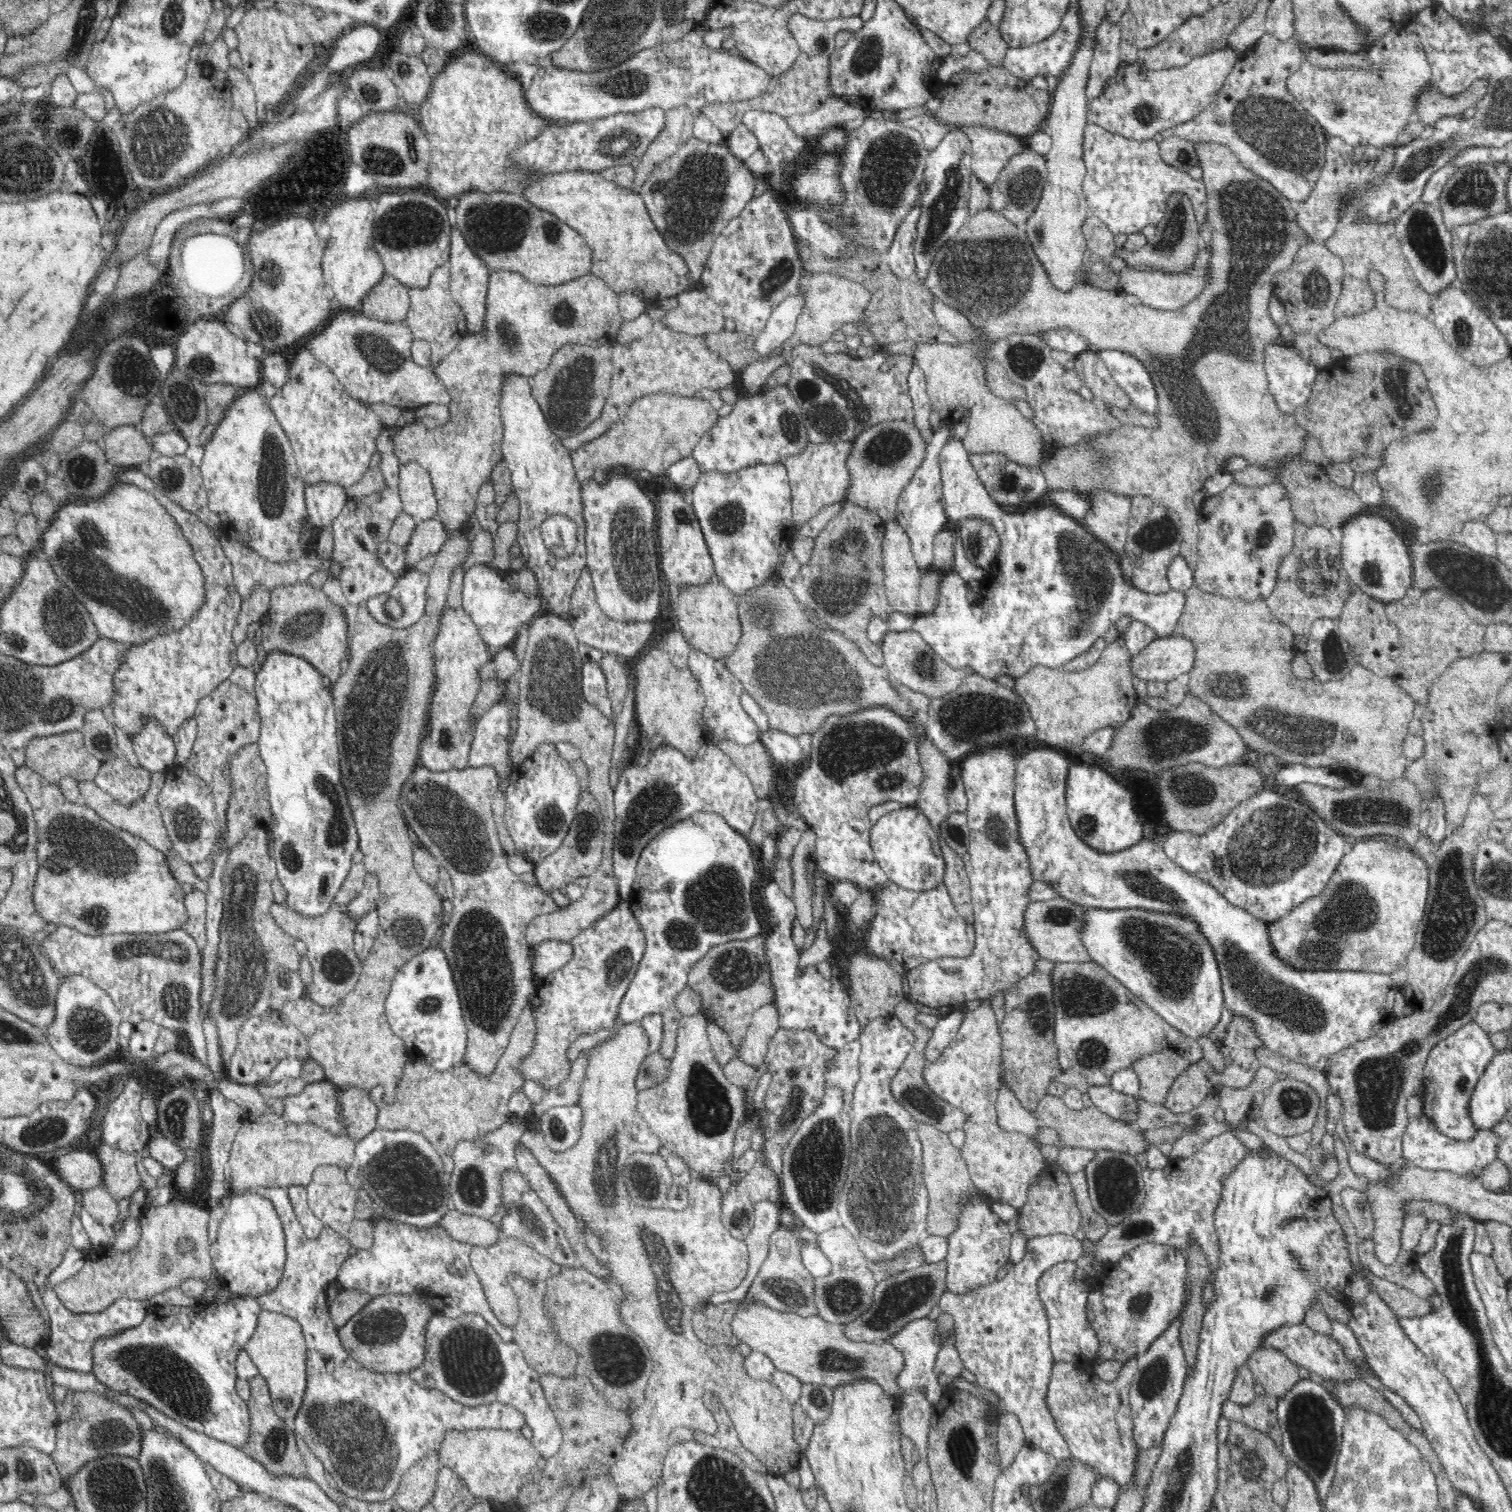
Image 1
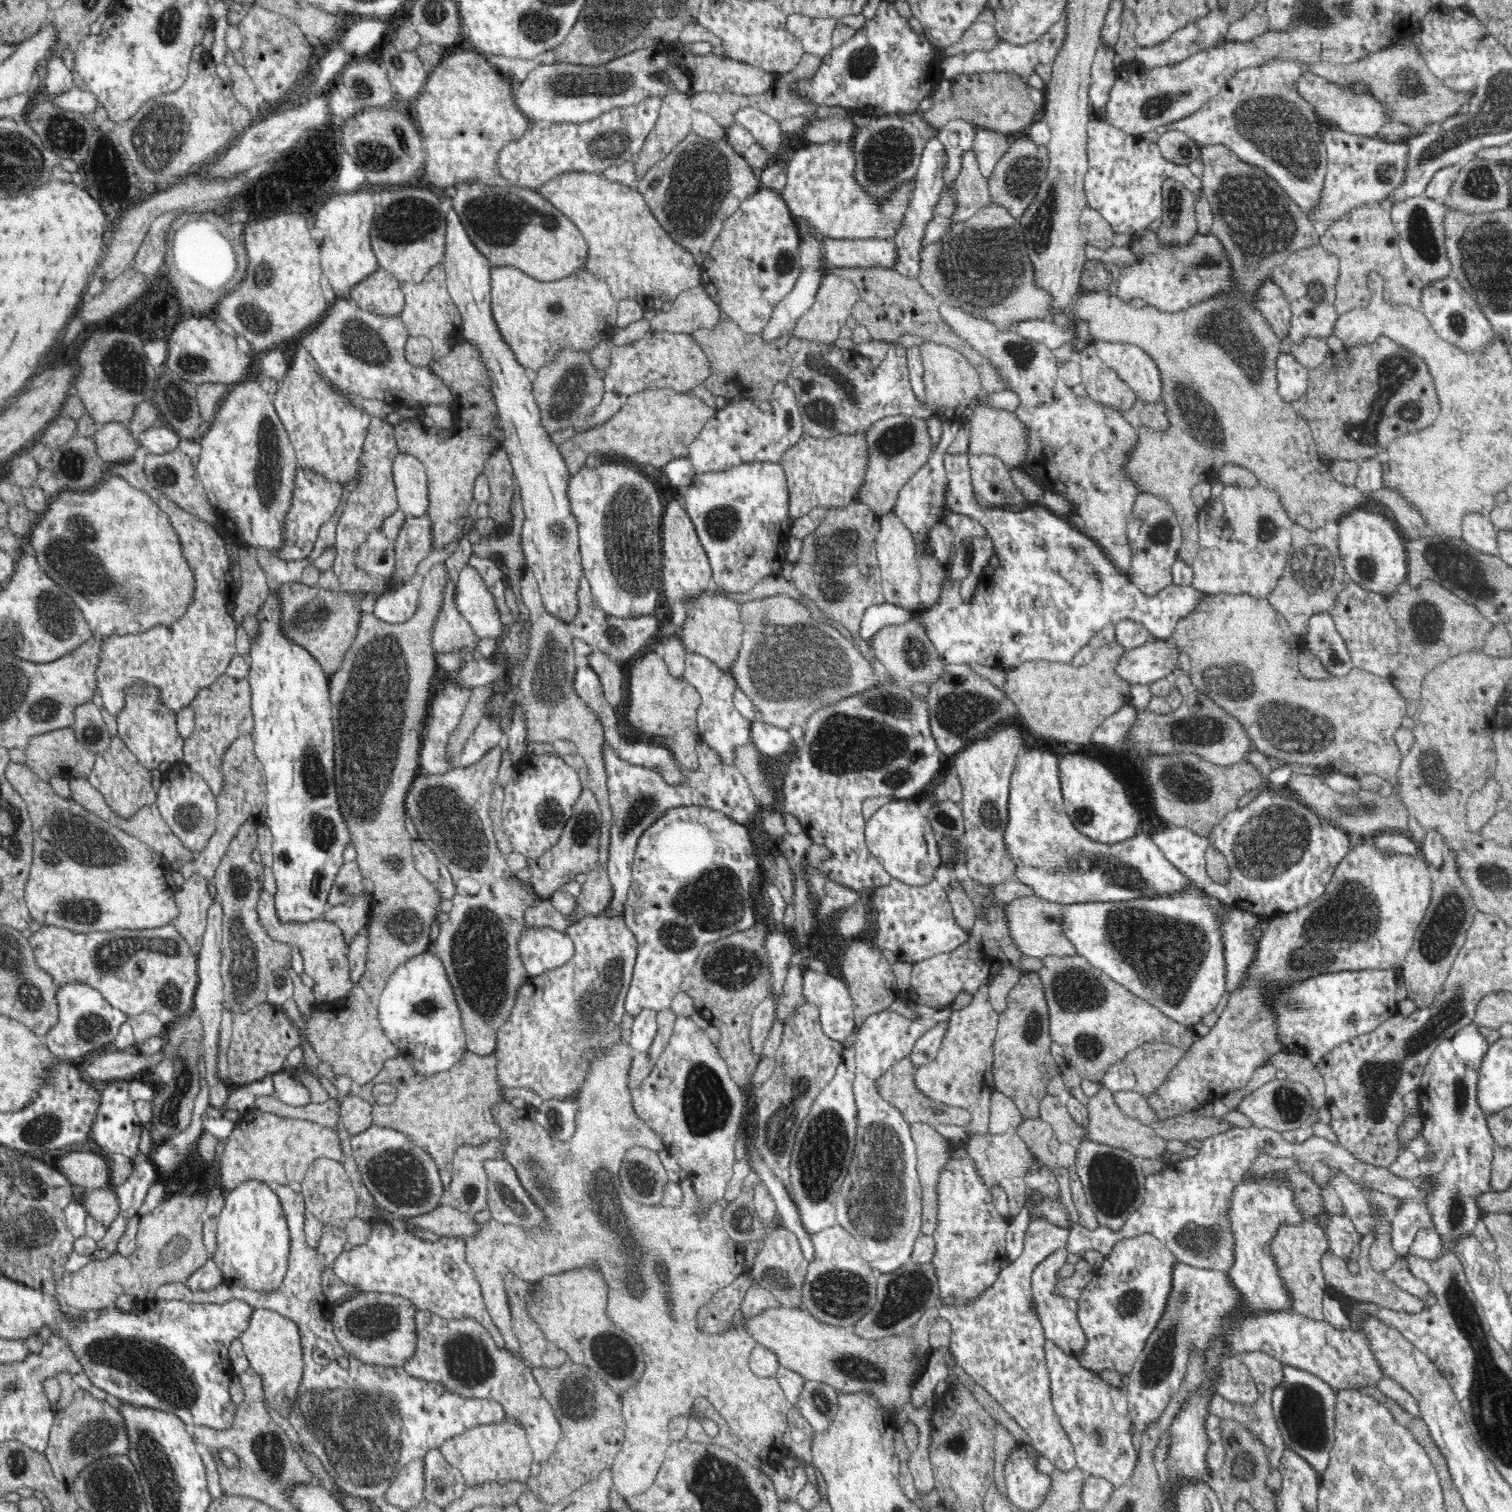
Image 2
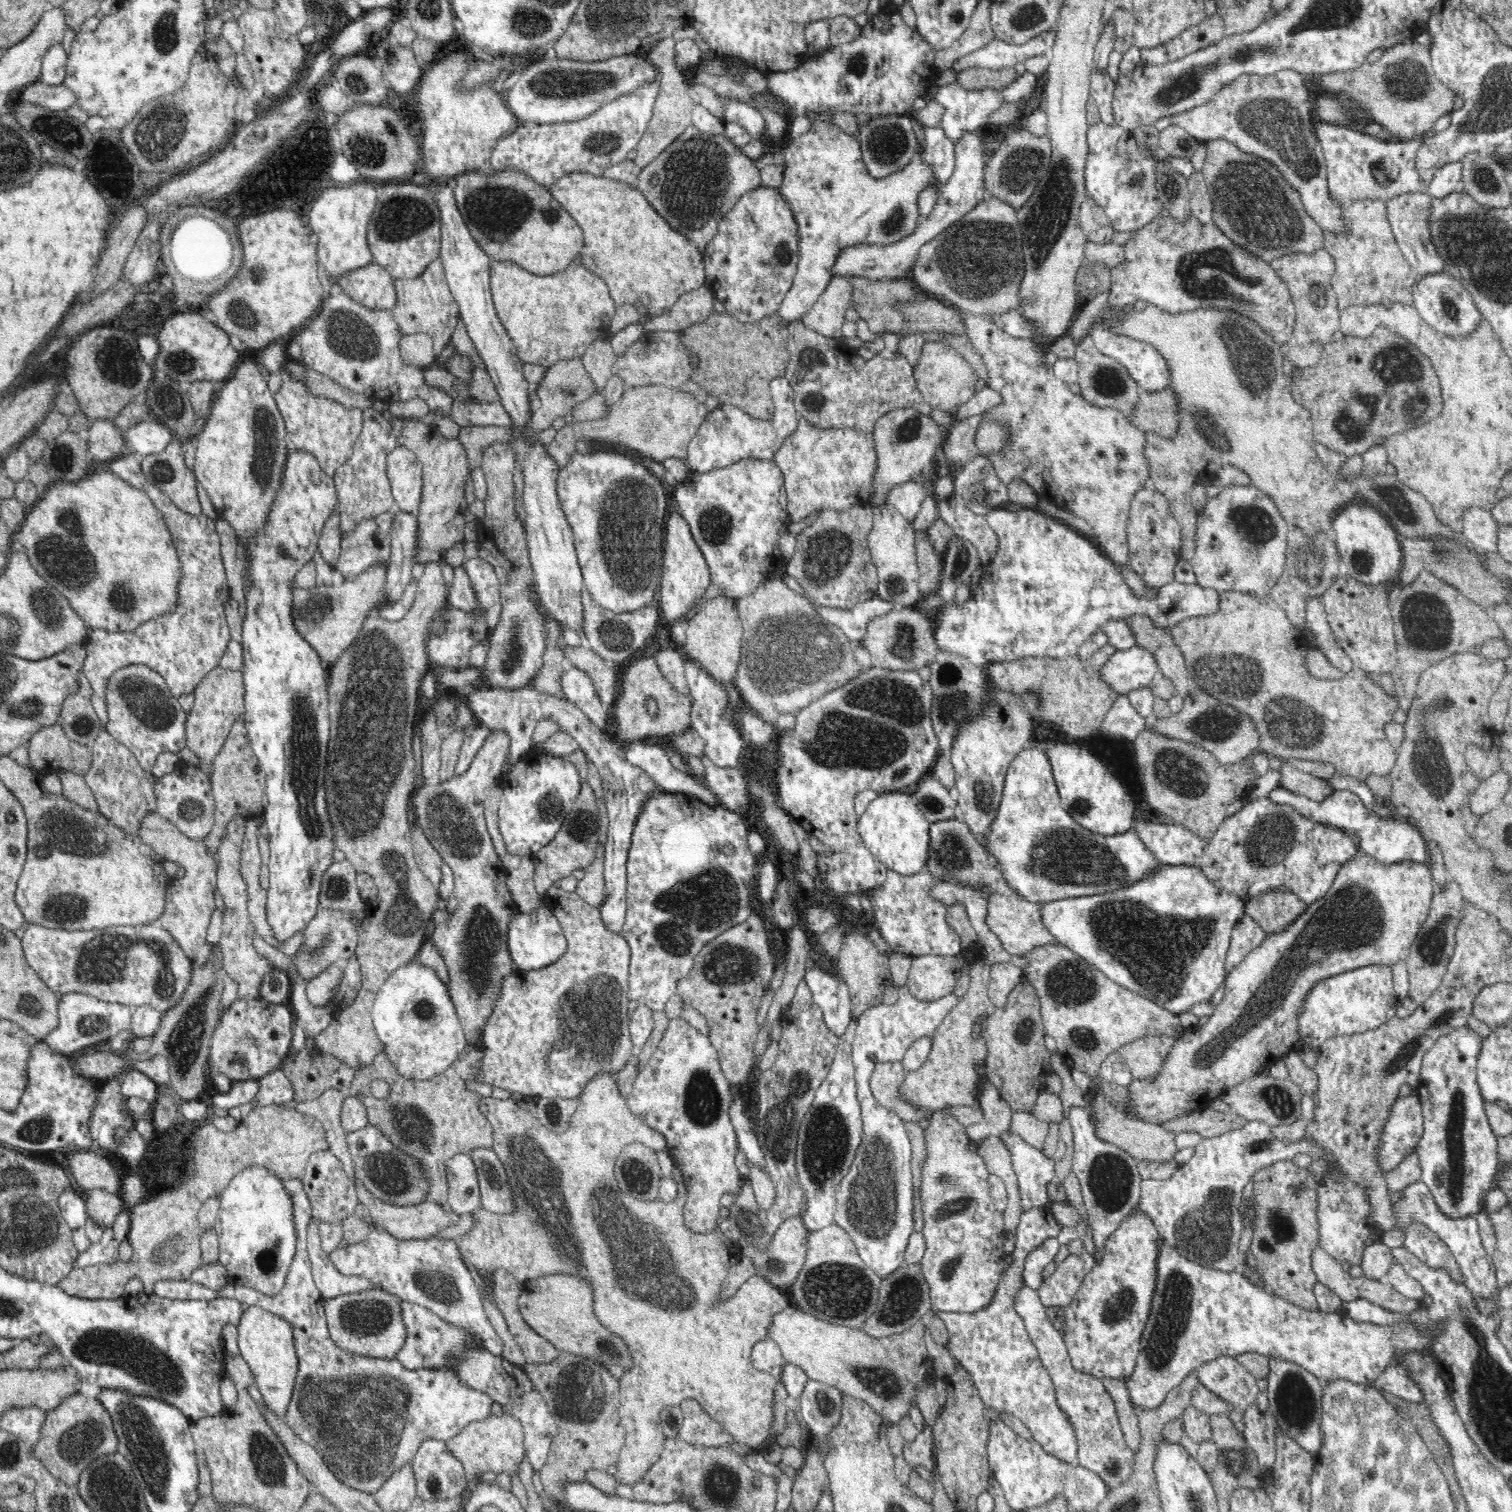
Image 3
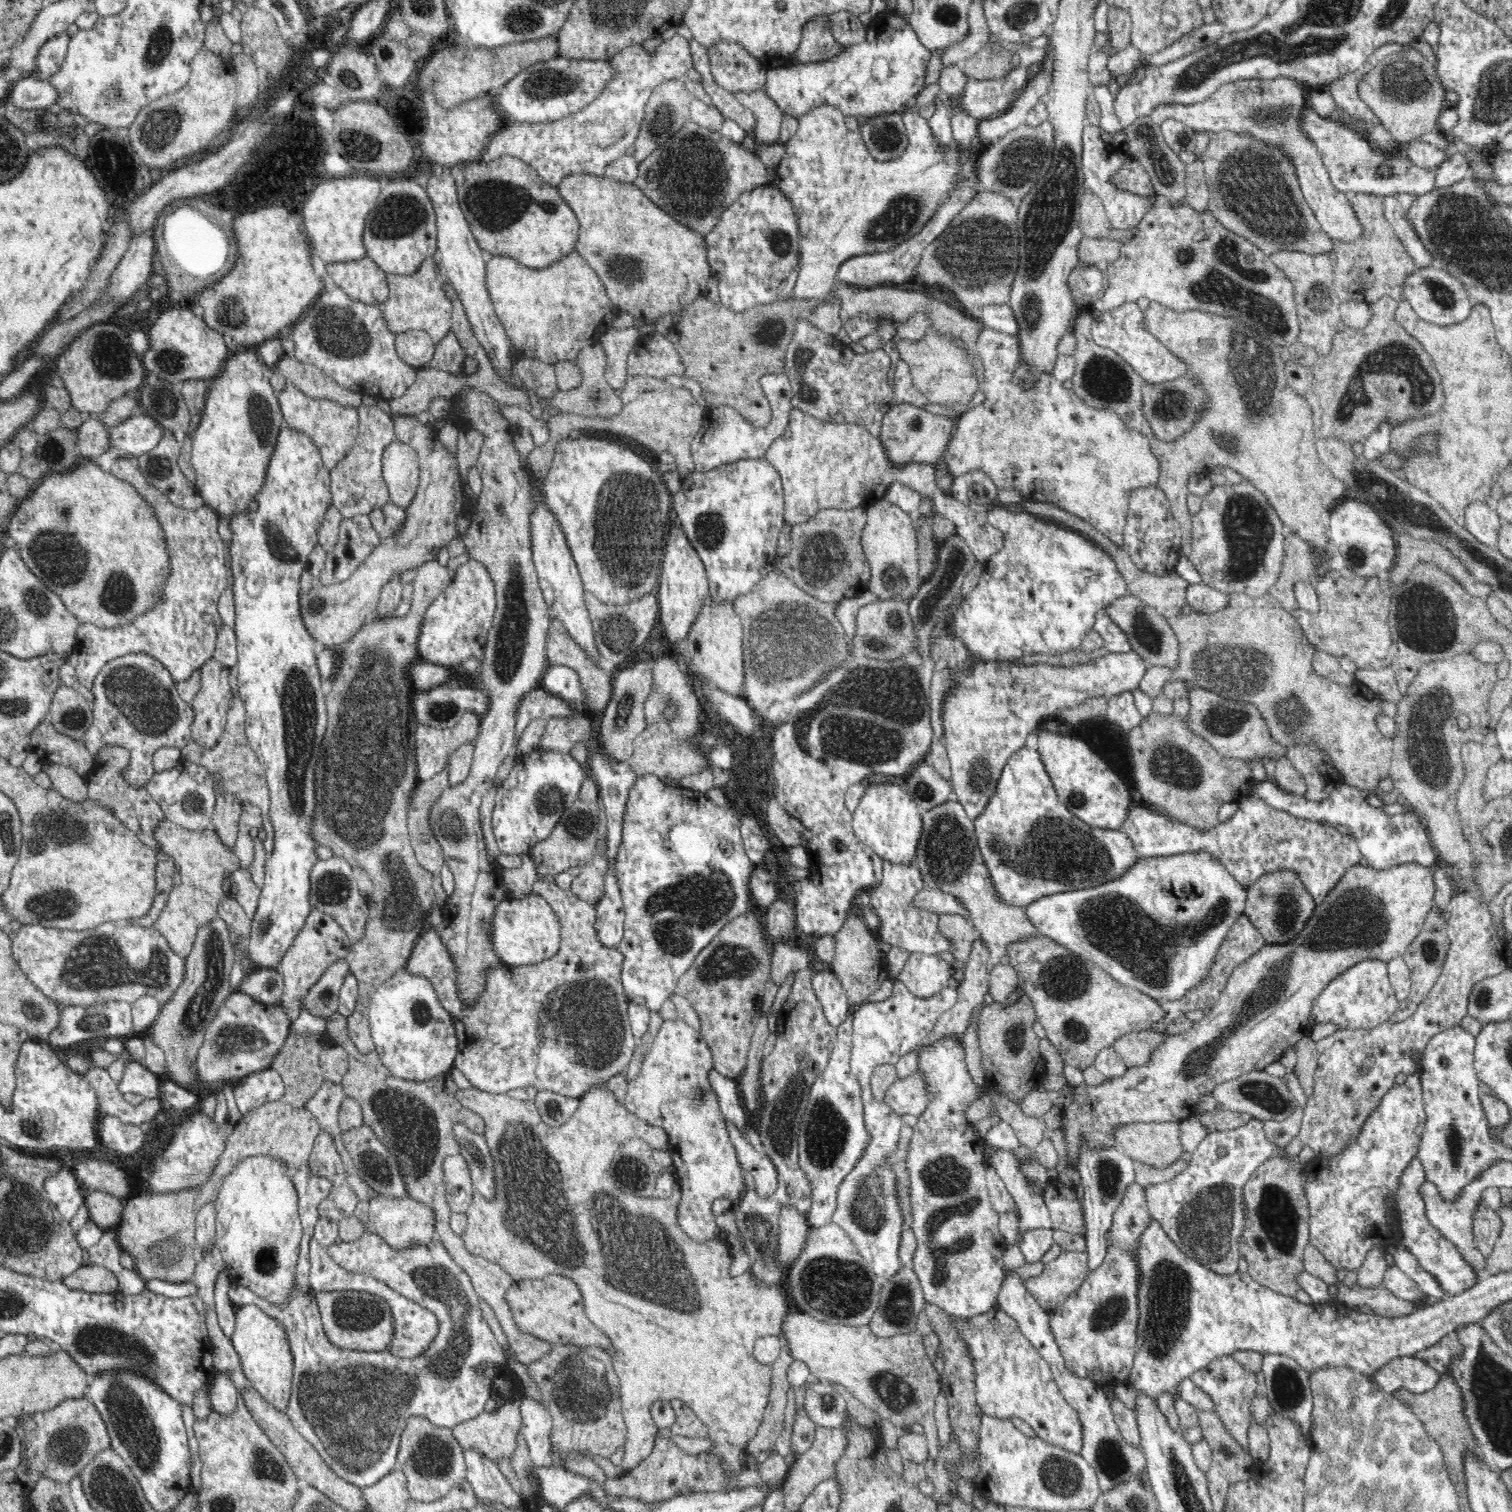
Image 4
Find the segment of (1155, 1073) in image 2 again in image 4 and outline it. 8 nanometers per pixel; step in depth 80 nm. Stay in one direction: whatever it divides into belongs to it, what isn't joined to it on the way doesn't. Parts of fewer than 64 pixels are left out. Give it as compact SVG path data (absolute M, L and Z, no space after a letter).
M1152 1030L1128 1032L1120 1036L1112 1047L1121 1054L1127 1066L1142 1066L1150 1060L1152 1052L1166 1040L1166 1036L1166 1032L1156 1033Z

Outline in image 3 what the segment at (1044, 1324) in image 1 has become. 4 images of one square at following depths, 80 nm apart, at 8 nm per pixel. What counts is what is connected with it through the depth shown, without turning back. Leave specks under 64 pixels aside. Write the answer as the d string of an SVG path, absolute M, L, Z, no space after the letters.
M1047 1205L1022 1211L1016 1231L1014 1261L1004 1267L1004 1276L992 1300L971 1313L937 1311L936 1316L944 1321L948 1329L948 1351L969 1372L986 1409L994 1416L1011 1414L1019 1418L1030 1429L1033 1439L1044 1452L1067 1464L1078 1464L1075 1430L1067 1414L1060 1410L1051 1376L1041 1362L1032 1337L1026 1331L1024 1319L1014 1307L1014 1298L1025 1286L1024 1262L1029 1253L1046 1240L1057 1239L1061 1230Z

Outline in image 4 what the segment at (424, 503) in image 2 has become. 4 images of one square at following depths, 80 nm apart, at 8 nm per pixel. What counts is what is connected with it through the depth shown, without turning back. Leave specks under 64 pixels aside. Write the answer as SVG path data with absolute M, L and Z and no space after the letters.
M392 441L380 458L382 477L386 481L390 500L403 509L408 508L419 482L419 455L411 446Z

